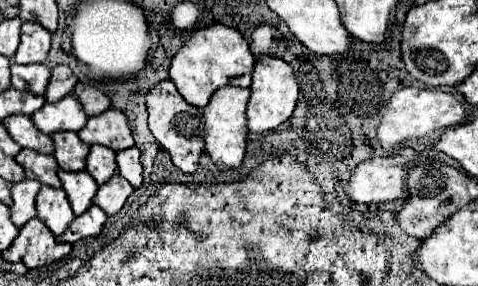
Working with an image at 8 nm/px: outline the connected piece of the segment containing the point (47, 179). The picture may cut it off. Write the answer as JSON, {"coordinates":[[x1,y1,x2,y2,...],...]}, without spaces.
{"coordinates":[[22,149,16,155,16,161,24,167,28,179,36,179,50,187,62,187,58,179,58,163,54,155,42,155,42,153,34,153,32,149]]}

